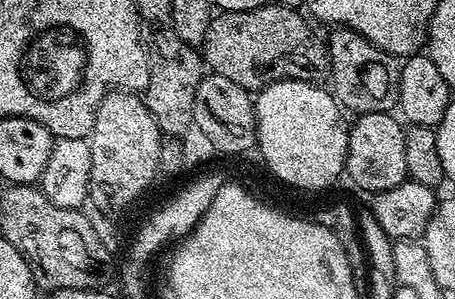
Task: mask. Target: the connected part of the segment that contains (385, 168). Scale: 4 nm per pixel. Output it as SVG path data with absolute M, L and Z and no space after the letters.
M361 113L351 122L348 130L346 177L358 188L365 189L365 194L381 193L409 180L404 131L405 126L392 113Z

